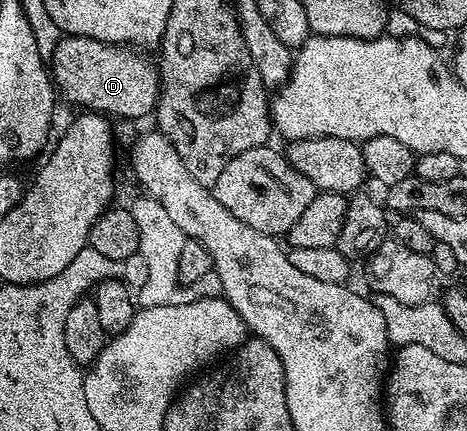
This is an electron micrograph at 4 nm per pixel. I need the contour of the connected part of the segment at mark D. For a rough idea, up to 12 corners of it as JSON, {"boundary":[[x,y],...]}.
{"boundary":[[61,35],[55,87],[96,114],[153,115],[161,71],[131,47]]}

